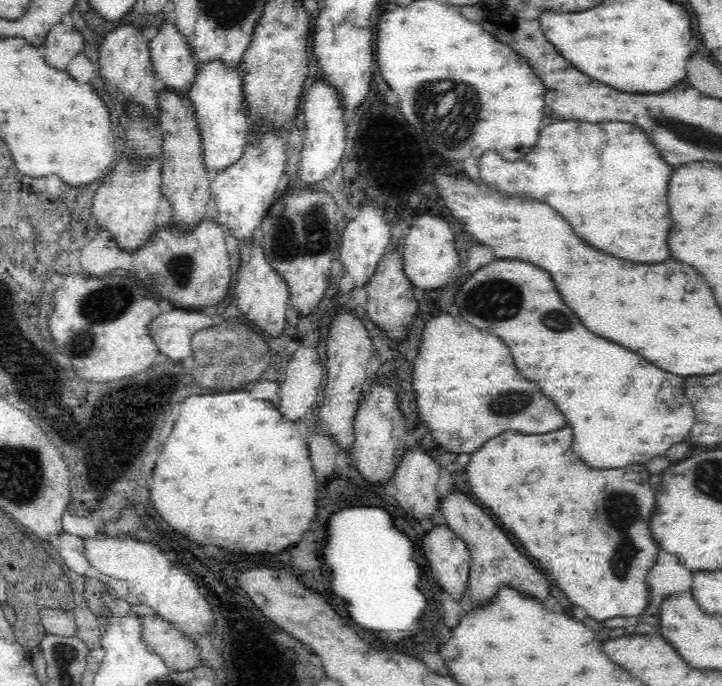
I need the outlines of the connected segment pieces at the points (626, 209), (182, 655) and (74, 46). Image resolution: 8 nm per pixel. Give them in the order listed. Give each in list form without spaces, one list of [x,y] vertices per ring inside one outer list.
[[[562,120],[546,126],[528,156],[506,162],[492,150],[478,162],[480,178],[488,186],[548,204],[560,212],[586,244],[596,250],[656,264],[670,258],[670,214],[666,190],[670,166],[660,158],[648,135],[621,120],[584,122]]]
[[[156,614],[145,616],[141,621],[142,641],[150,652],[162,657],[170,670],[199,670],[202,662],[198,641],[188,639],[171,622]]]
[[[60,22],[48,32],[41,51],[50,66],[64,70],[72,59],[83,53],[84,48],[84,38],[80,31]]]

